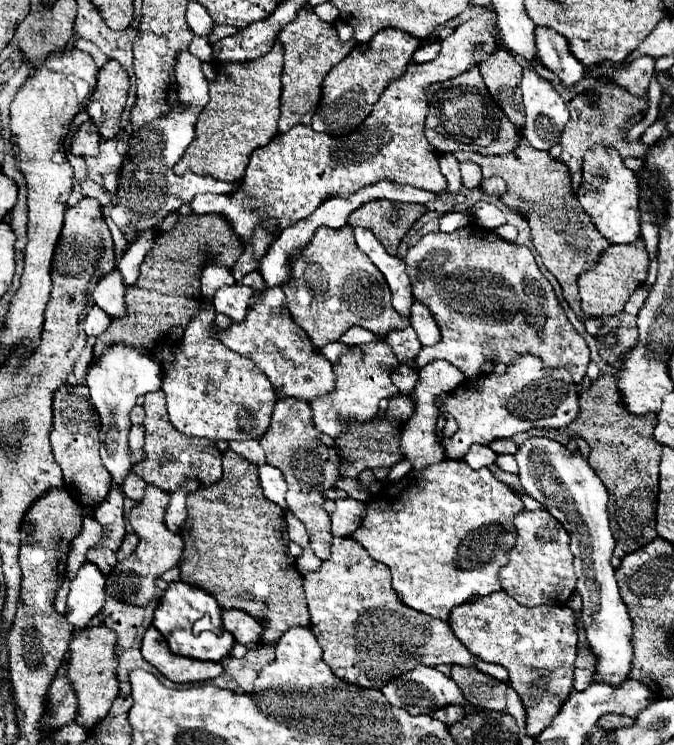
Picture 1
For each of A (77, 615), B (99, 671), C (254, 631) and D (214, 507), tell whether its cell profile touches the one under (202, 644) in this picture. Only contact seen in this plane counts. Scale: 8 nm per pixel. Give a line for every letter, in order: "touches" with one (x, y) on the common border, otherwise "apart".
A: apart
B: apart
C: touches (228, 631)
D: touches (203, 589)

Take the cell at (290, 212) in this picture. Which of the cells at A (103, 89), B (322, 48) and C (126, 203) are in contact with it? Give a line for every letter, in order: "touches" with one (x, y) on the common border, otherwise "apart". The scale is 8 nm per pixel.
A: apart
B: touches (294, 125)
C: touches (216, 194)

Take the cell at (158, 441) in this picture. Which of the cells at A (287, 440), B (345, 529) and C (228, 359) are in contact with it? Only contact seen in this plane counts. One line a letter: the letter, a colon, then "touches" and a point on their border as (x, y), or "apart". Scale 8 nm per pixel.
A: apart
B: apart
C: touches (173, 424)

